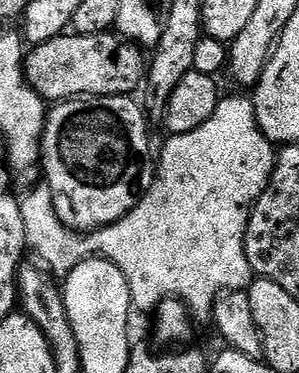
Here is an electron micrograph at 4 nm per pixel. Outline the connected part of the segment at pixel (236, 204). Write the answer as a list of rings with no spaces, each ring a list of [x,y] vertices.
[[[244,96],[244,98],[221,97],[219,104],[216,105],[214,112],[210,116],[210,120],[206,120],[206,124],[202,124],[185,134],[171,135],[167,140],[169,142],[165,144],[164,151],[160,154],[160,175],[157,176],[156,183],[152,187],[150,187],[151,185],[147,187],[146,193],[137,201],[136,207],[126,216],[122,216],[122,220],[111,222],[108,226],[101,226],[98,230],[81,232],[66,228],[66,224],[62,224],[54,212],[52,197],[47,188],[29,189],[25,193],[28,195],[25,198],[21,197],[19,199],[20,211],[22,212],[22,224],[24,225],[24,241],[27,249],[31,253],[33,250],[41,258],[37,259],[53,275],[67,276],[78,263],[84,261],[86,258],[93,256],[105,258],[118,267],[122,272],[122,276],[126,276],[126,284],[130,288],[130,300],[137,311],[148,310],[148,312],[152,312],[155,311],[156,305],[160,302],[165,302],[168,298],[178,298],[187,306],[188,313],[192,315],[197,323],[205,322],[205,324],[208,324],[212,320],[212,304],[221,294],[234,290],[247,291],[248,287],[254,281],[254,275],[250,268],[250,260],[246,260],[246,252],[244,251],[244,233],[246,232],[248,217],[252,215],[252,204],[262,196],[262,192],[268,186],[272,170],[276,167],[277,151],[274,149],[274,143],[258,128],[256,113],[252,107],[252,99],[248,96]]]

